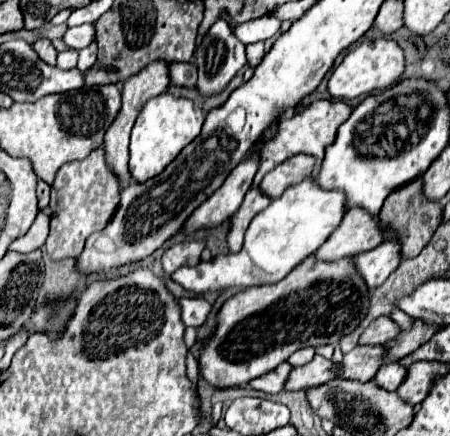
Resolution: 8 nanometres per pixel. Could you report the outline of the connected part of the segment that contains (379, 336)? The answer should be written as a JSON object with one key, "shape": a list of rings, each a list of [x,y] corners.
{"shape":[[[382,316],[382,318],[376,318],[366,330],[364,334],[360,336],[360,344],[370,344],[370,346],[376,346],[376,344],[390,344],[396,336],[400,334],[400,326],[390,318],[390,316]]]}

